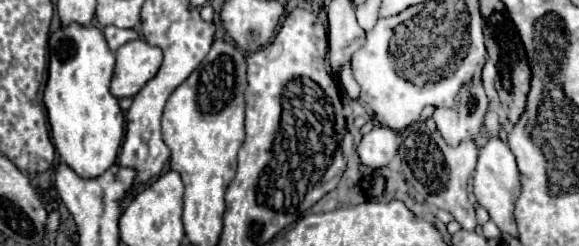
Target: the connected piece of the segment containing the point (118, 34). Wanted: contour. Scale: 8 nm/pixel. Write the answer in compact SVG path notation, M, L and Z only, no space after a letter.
M106 26L106 28L102 30L102 34L104 34L104 38L106 38L106 42L108 42L108 48L110 48L112 52L118 50L122 44L138 38L138 34L136 34L134 30L122 30L122 28L116 28L116 26Z

